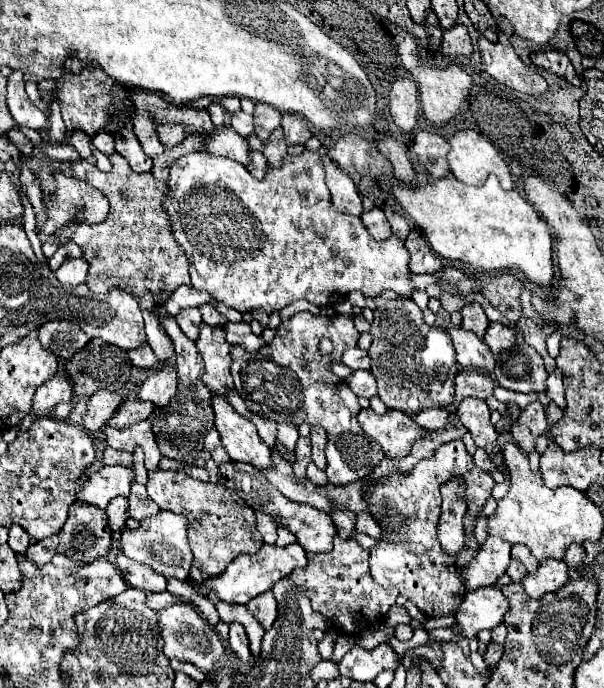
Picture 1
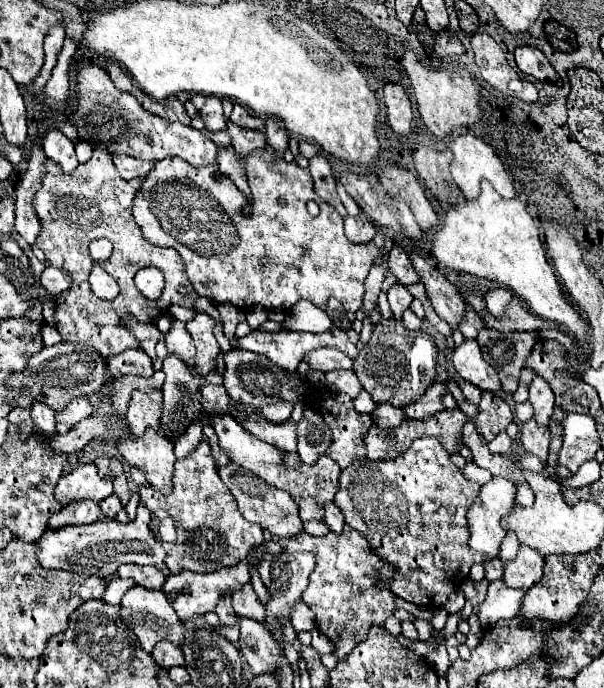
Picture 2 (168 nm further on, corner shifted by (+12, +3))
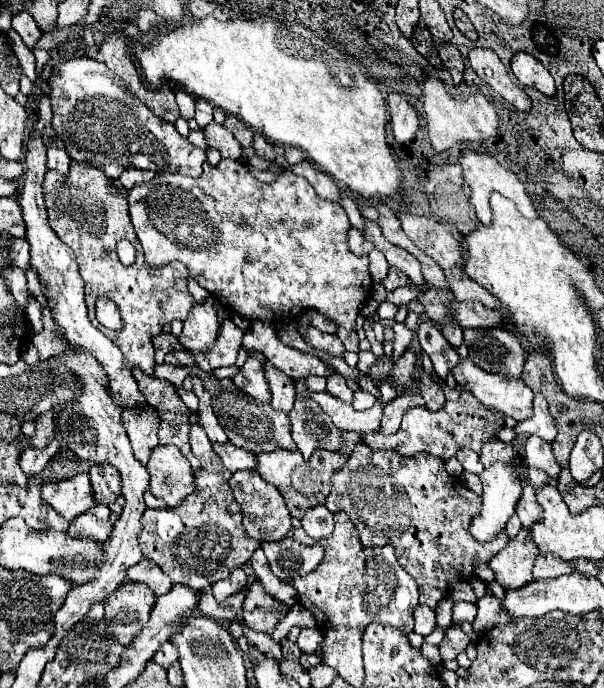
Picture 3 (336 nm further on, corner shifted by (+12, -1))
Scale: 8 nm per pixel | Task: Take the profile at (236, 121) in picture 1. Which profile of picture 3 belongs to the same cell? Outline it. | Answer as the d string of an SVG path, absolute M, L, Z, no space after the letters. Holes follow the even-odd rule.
M196 100L196 122L200 128L206 128L212 122L212 106L206 100Z

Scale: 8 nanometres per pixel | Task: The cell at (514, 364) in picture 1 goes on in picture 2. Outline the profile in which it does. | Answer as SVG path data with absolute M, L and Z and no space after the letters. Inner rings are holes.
M486 328L478 334L476 342L484 354L484 360L496 368L500 376L502 390L514 394L520 380L520 370L526 366L526 360L538 340L538 332L498 332Z

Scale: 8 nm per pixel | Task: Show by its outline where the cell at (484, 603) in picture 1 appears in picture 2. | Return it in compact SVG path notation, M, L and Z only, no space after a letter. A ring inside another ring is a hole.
M502 580L490 582L490 588L486 592L484 602L478 606L478 620L484 628L496 624L504 618L516 618L520 614L520 602L522 602L524 590L508 588Z

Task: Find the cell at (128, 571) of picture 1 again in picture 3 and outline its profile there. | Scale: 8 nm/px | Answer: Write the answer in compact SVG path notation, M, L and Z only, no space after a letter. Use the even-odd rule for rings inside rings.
M142 558L136 566L128 568L126 574L132 582L144 582L148 588L152 588L156 596L162 596L164 592L168 592L168 588L172 588L172 580L168 580L168 576L164 576L164 572L160 572L160 568L146 558Z

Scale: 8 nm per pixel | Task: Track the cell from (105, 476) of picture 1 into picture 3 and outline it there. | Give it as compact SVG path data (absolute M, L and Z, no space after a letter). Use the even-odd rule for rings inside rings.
M78 474L70 480L48 482L42 486L42 500L54 508L62 518L72 522L96 504L88 474Z

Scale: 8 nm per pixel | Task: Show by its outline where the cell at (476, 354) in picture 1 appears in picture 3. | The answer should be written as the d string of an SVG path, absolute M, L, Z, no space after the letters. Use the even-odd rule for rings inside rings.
M470 358L460 360L452 372L458 386L468 388L490 410L500 410L504 416L510 416L516 422L532 416L534 392L524 386L520 378L512 380L510 376L484 372L476 368Z

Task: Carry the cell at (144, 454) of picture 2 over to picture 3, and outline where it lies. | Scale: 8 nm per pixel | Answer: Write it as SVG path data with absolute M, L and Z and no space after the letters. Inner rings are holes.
M156 446L148 460L150 492L162 498L170 508L180 506L196 488L190 462L174 446Z

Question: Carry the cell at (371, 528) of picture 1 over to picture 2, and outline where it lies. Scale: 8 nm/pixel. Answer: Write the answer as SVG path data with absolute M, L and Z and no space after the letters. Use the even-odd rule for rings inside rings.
M330 502L330 504L326 504L326 520L324 522L330 526L330 530L334 534L340 534L344 528L344 512L340 512L340 508L334 502Z

